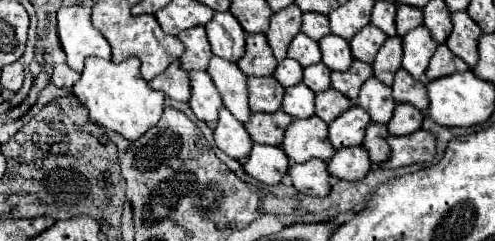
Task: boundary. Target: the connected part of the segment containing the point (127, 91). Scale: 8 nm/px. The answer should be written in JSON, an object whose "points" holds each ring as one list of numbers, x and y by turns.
{"points":[[86,58,84,72,72,90,72,94,88,110,90,122,100,124,106,130,114,130,126,140,136,140,150,126,156,126,164,108,164,94,154,92,148,86,148,82,140,76,138,58,128,58,120,64,102,58]]}

